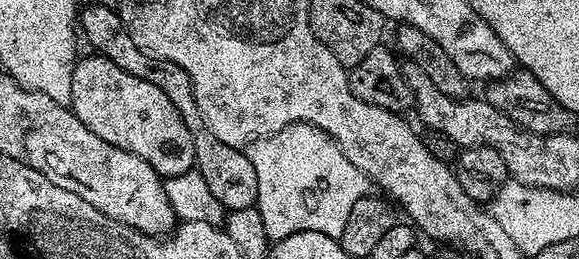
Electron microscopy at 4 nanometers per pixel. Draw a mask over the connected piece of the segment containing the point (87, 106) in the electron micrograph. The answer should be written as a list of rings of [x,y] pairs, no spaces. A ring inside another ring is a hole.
[[[99,56],[91,57],[81,57],[74,68],[70,109],[78,116],[78,120],[82,120],[82,124],[86,124],[86,128],[90,128],[94,136],[102,136],[106,144],[114,144],[146,160],[146,164],[150,164],[150,168],[154,168],[154,172],[164,178],[178,176],[182,172],[193,169],[196,164],[194,140],[178,108],[174,108],[174,104],[166,100],[166,92],[162,92],[162,88],[149,84],[146,80],[138,80],[138,76],[130,76],[130,72],[122,72],[122,68],[118,68],[118,64],[110,60]]]

